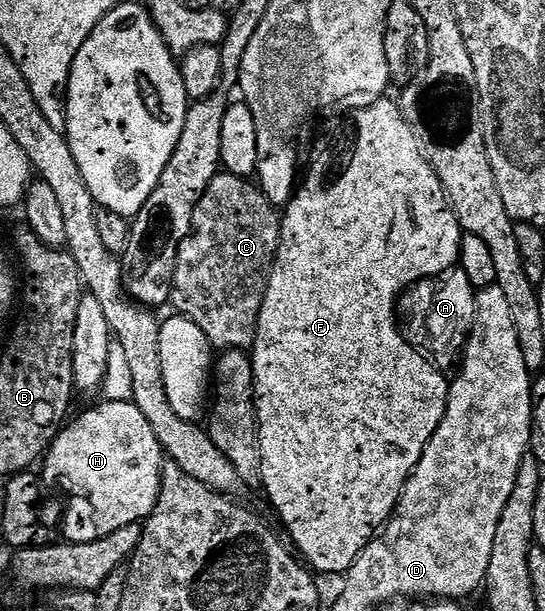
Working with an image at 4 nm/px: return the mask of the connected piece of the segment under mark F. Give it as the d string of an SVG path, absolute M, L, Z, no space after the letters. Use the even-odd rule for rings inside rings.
M377 97L368 105L365 105L365 115L361 115L361 147L357 147L357 159L353 159L353 167L349 167L349 175L337 175L332 169L326 169L323 173L315 173L312 171L311 174L304 176L303 182L305 184L302 187L300 184L299 190L289 200L281 215L281 240L277 246L277 255L273 258L273 270L269 272L269 284L265 290L265 300L259 313L257 336L251 348L254 369L254 393L256 395L257 405L258 447L261 450L262 457L261 486L263 488L263 494L265 493L266 497L269 498L270 505L277 510L277 515L281 518L282 525L289 530L294 543L301 550L301 553L299 552L300 558L314 572L319 573L319 571L322 571L325 575L338 575L338 577L341 577L352 569L354 561L359 557L359 553L363 553L365 546L378 535L385 524L388 523L389 518L393 516L393 511L397 508L397 503L401 499L401 491L405 488L406 481L409 480L410 475L412 475L413 471L419 465L419 461L423 457L423 453L427 449L431 437L439 429L439 421L443 421L443 413L447 409L447 401L449 400L450 380L448 378L445 379L444 373L436 367L436 365L438 366L436 362L430 361L416 347L407 345L403 339L397 339L397 331L393 331L393 299L396 297L398 289L402 290L403 285L409 283L409 279L417 279L419 277L434 279L436 275L441 275L443 272L450 271L451 268L458 266L461 257L461 238L463 232L459 221L455 217L453 208L449 206L449 200L445 197L443 185L439 181L435 169L426 161L419 141L411 129L411 125L407 125L400 106L394 100L392 103L389 97Z

